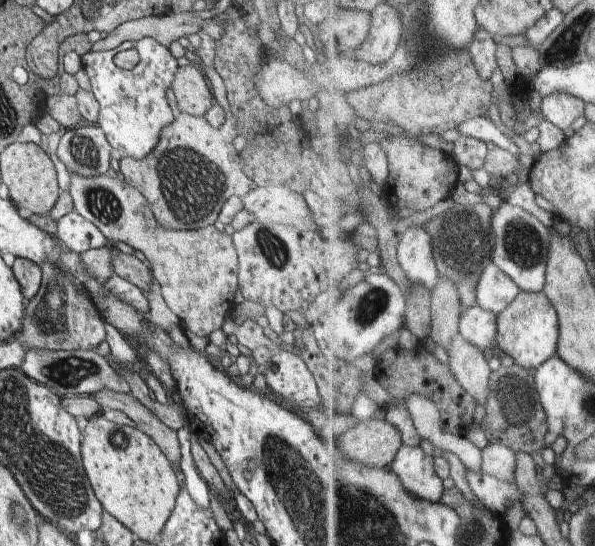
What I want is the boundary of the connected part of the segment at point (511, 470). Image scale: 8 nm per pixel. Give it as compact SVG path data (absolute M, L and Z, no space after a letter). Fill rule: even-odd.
M490 442L484 448L484 471L504 481L516 483L518 479L519 451L505 443Z

